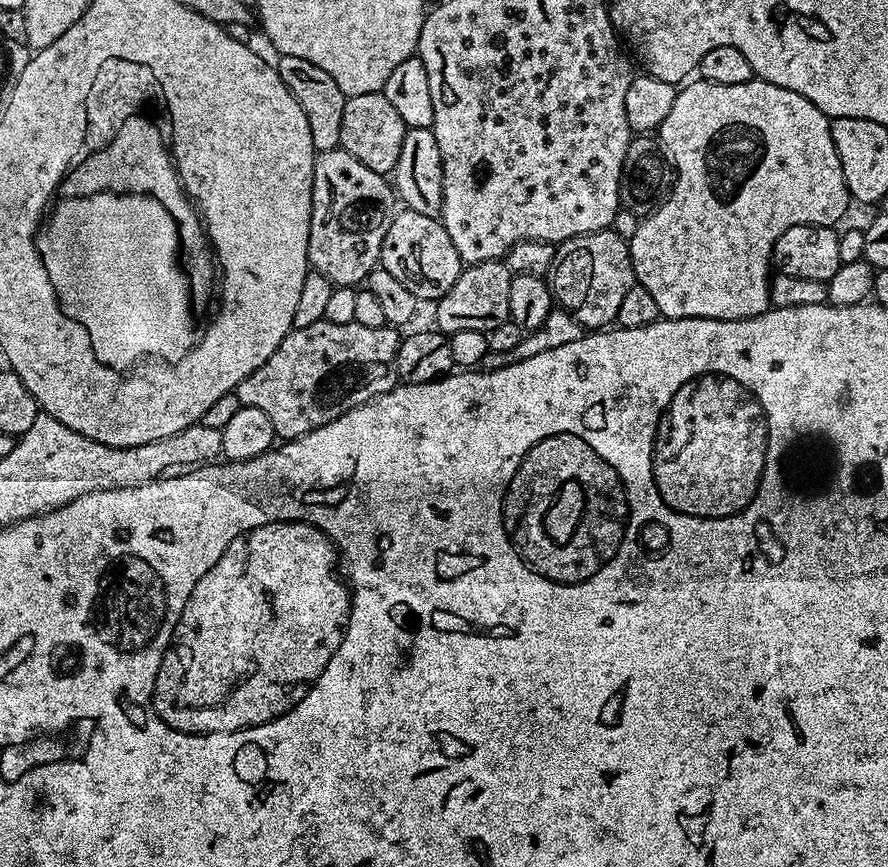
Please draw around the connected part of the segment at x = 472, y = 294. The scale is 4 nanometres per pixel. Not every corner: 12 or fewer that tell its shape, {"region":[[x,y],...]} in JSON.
{"region":[[503,259],[467,265],[435,301],[445,334],[509,323]]}

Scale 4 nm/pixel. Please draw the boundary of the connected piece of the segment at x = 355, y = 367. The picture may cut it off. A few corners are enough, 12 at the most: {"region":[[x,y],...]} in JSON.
{"region":[[392,326],[293,328],[236,387],[298,440],[395,388]]}

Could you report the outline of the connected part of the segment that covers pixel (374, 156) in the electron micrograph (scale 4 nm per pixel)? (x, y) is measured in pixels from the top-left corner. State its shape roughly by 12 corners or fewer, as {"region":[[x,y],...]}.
{"region":[[383,92],[349,96],[340,147],[395,173],[406,129]]}

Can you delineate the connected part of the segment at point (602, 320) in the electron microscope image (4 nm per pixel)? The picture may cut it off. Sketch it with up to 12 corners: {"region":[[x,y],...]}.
{"region":[[611,230],[555,245],[550,287],[585,330],[604,330],[636,283]]}

